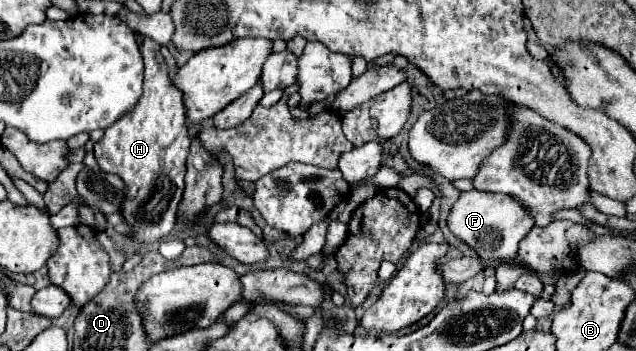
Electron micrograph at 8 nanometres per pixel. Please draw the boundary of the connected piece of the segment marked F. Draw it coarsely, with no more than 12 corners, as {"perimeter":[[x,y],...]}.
{"perimeter":[[461,193],[447,227],[479,259],[495,261],[499,291],[523,275],[513,267],[531,231],[509,195]]}

